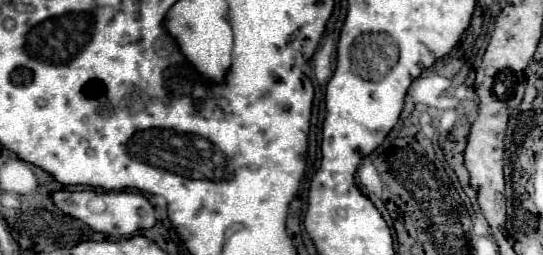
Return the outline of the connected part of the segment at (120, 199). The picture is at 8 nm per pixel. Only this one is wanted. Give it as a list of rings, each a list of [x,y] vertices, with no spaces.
[[[61,190],[53,194],[53,202],[61,212],[85,222],[95,232],[103,232],[109,236],[129,236],[139,230],[151,228],[155,224],[153,206],[137,192],[93,192],[93,190],[67,192],[67,190]]]

